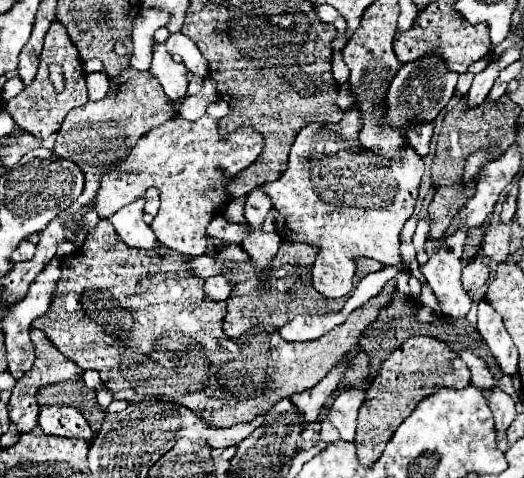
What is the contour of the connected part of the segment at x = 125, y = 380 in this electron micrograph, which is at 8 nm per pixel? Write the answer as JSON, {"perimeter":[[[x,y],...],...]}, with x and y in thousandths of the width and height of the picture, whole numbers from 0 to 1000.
{"perimeter":[[[189,460],[170,485],[166,506],[116,544],[116,577],[97,640],[63,674],[63,686],[86,695],[113,736],[151,770],[185,774],[219,837],[323,837],[361,854],[403,895],[437,895],[445,887],[479,883],[490,870],[510,866],[532,837],[597,812],[674,724],[681,724],[689,699],[719,669],[723,649],[746,636],[758,607],[754,590],[742,590],[719,623],[708,623],[697,640],[670,653],[651,682],[594,715],[548,715],[525,682],[506,678],[490,678],[468,699],[441,707],[426,695],[433,636],[403,628],[387,607],[391,586],[372,582],[361,569],[361,552],[345,540],[353,536],[323,519],[309,527],[250,519],[223,494],[208,460]]]}

